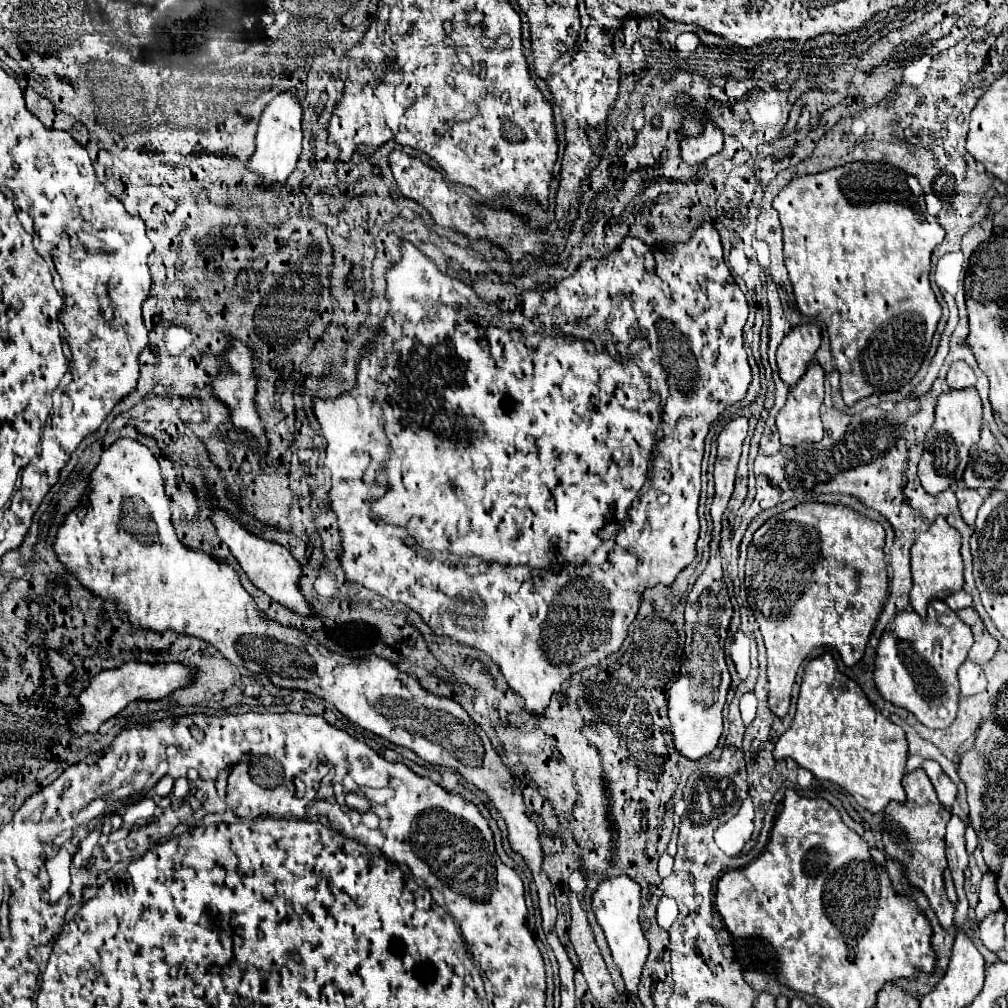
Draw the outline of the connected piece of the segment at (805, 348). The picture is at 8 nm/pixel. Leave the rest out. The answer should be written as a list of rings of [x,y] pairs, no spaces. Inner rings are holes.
[[[804,324],[792,328],[788,336],[778,346],[776,360],[780,378],[788,388],[792,388],[806,372],[808,364],[814,360],[814,354],[820,346],[820,328],[816,324]]]

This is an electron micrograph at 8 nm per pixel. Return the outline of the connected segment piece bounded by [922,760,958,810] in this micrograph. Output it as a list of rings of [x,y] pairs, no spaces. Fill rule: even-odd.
[[[924,760],[922,768],[924,768],[924,772],[930,776],[930,780],[932,780],[932,784],[934,784],[934,790],[936,790],[936,794],[938,794],[938,800],[944,804],[944,808],[952,810],[952,804],[954,804],[956,794],[958,794],[956,784],[944,774],[944,770],[940,768],[940,764],[936,764],[936,762],[932,762],[932,760]]]

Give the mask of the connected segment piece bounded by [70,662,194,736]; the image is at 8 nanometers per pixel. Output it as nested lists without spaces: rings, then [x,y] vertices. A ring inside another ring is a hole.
[[[128,662],[114,670],[104,670],[92,682],[88,688],[80,694],[78,702],[82,706],[82,712],[78,718],[72,718],[70,728],[76,736],[84,732],[96,732],[100,724],[112,716],[116,716],[120,710],[124,710],[134,700],[160,700],[168,694],[172,694],[176,688],[188,686],[194,676],[194,670],[172,662],[172,664],[144,664],[144,662]]]

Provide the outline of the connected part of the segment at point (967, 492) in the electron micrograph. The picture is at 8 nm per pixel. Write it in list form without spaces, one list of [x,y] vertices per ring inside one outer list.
[[[964,488],[964,490],[956,490],[956,498],[958,498],[958,506],[962,512],[962,518],[968,526],[974,528],[974,520],[976,520],[976,512],[982,504],[982,492],[976,492],[972,488]]]

